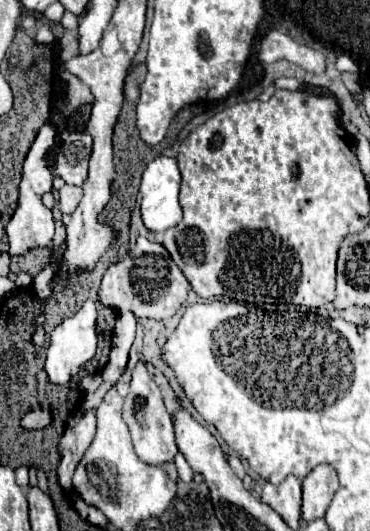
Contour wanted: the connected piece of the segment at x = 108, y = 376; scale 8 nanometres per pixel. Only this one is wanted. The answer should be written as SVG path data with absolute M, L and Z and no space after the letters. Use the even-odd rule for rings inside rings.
M121 312L117 322L115 322L115 330L113 330L113 340L111 340L111 354L109 354L109 362L103 368L101 376L103 376L103 384L93 392L85 396L83 402L83 412L87 408L95 408L99 406L101 398L105 396L105 392L109 388L113 388L113 384L117 382L121 370L127 364L127 356L129 356L129 348L133 344L135 338L135 314L133 312Z

